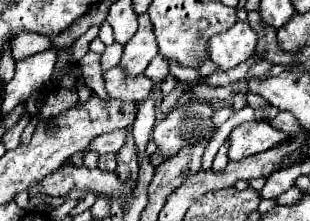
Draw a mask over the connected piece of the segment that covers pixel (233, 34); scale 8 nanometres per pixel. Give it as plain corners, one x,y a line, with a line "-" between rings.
236,22
230,30
210,38
210,58
222,70
230,70
246,62
256,50
256,32
248,22

